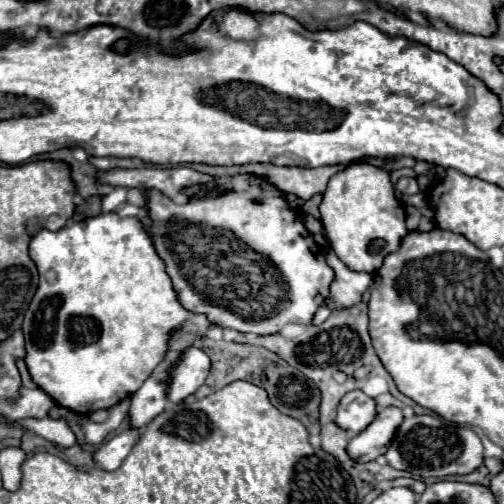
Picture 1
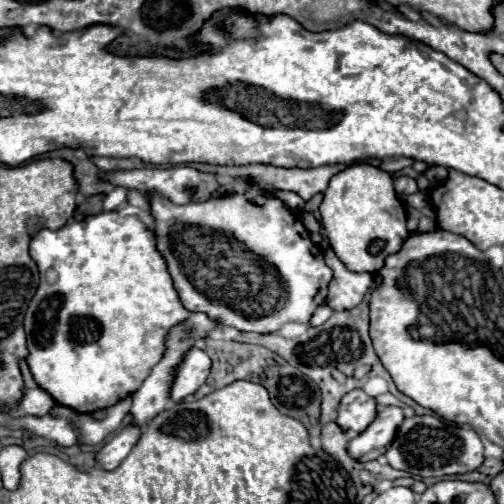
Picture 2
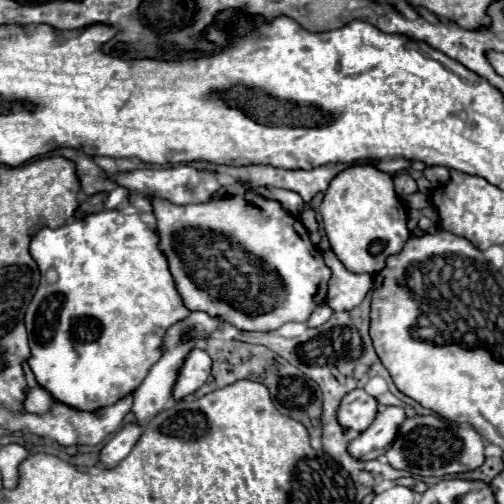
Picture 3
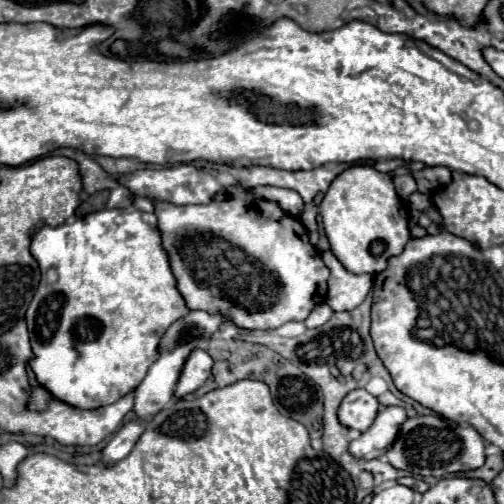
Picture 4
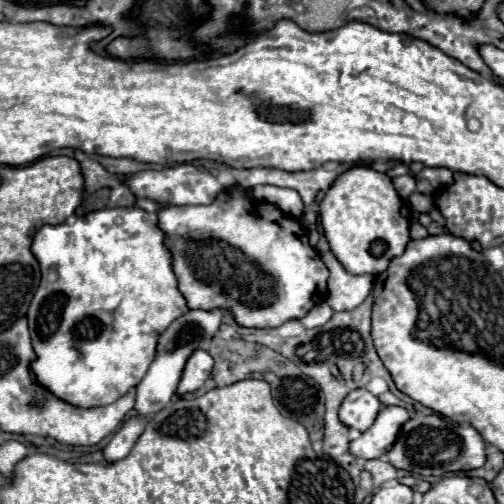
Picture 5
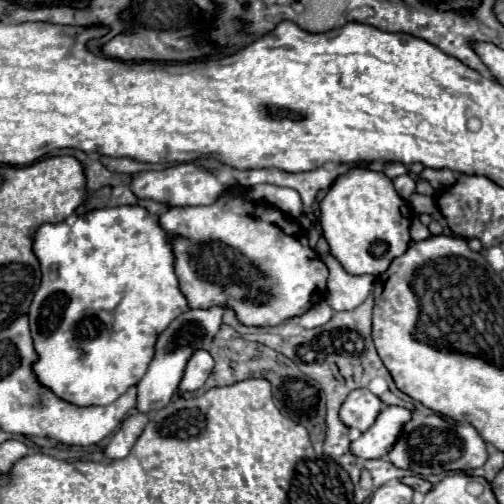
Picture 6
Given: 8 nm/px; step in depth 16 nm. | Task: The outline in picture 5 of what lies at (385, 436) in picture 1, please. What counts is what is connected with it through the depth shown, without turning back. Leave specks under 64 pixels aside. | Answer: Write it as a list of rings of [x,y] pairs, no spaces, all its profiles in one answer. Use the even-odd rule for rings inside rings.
[[[384,406],[376,418],[376,422],[354,442],[350,442],[350,452],[358,458],[380,458],[384,456],[402,428],[402,424],[410,420],[410,414],[402,406]]]

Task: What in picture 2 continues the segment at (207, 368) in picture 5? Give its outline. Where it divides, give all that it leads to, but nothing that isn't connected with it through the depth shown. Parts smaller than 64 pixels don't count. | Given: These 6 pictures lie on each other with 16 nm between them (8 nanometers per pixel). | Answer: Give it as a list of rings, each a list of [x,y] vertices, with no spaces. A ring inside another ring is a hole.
[[[192,348],[184,356],[182,364],[176,370],[176,380],[172,384],[170,398],[174,402],[180,402],[188,394],[194,394],[206,382],[208,374],[210,374],[210,364],[212,364],[212,360],[210,360],[210,356],[204,350]]]

